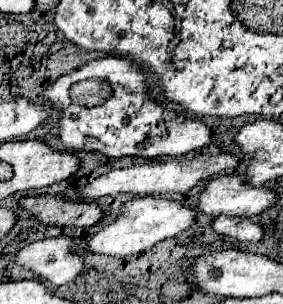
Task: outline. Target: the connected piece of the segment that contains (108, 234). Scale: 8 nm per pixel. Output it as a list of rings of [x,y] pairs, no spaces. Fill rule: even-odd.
[[[152,196],[130,200],[130,202],[126,202],[124,212],[120,214],[120,218],[114,224],[104,226],[98,234],[90,236],[88,252],[108,254],[108,256],[138,254],[138,252],[144,252],[166,238],[180,236],[184,230],[188,230],[196,222],[196,216],[198,216],[198,210],[188,208],[186,204],[176,202],[176,200],[152,198]]]

